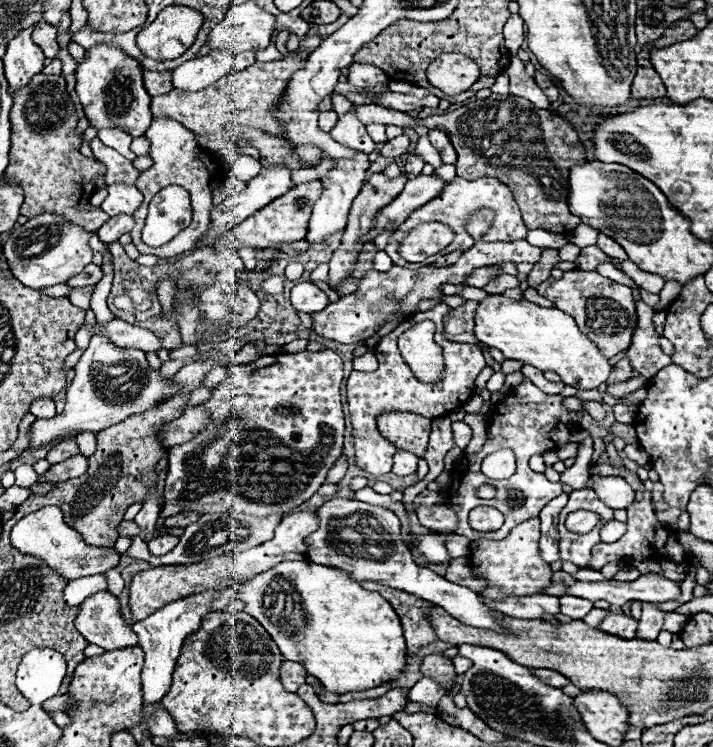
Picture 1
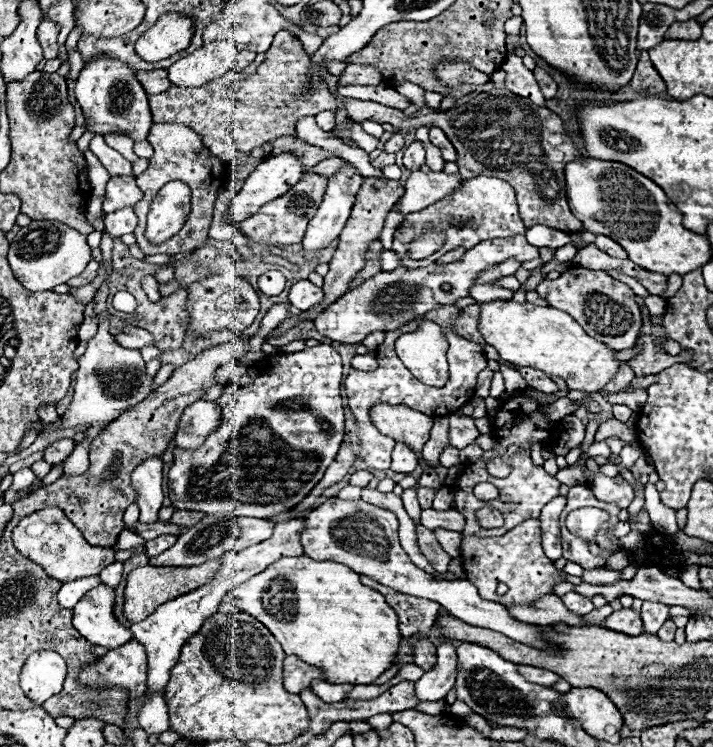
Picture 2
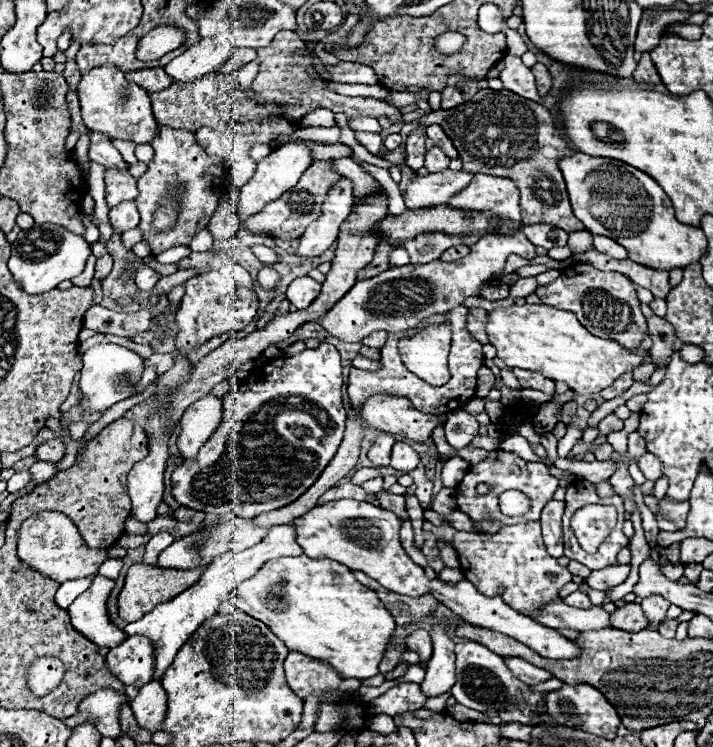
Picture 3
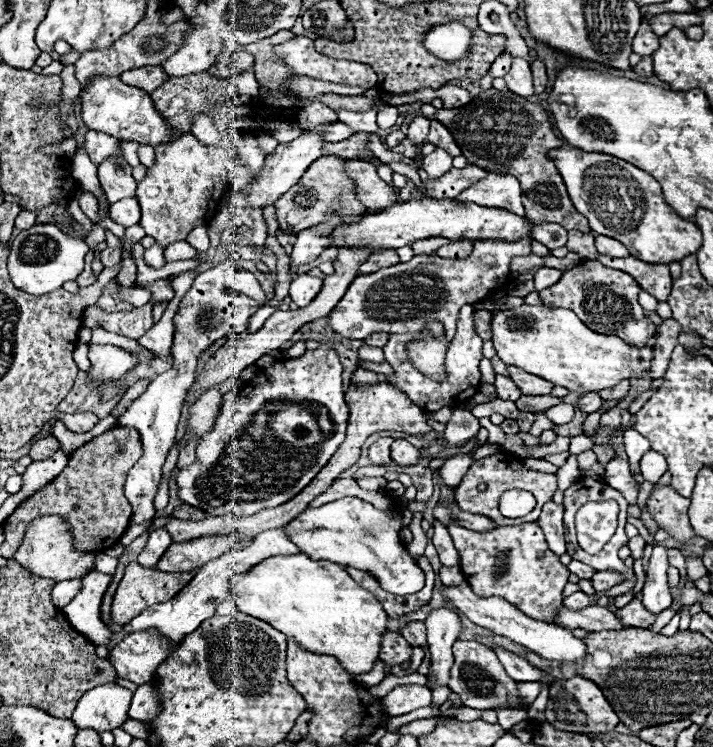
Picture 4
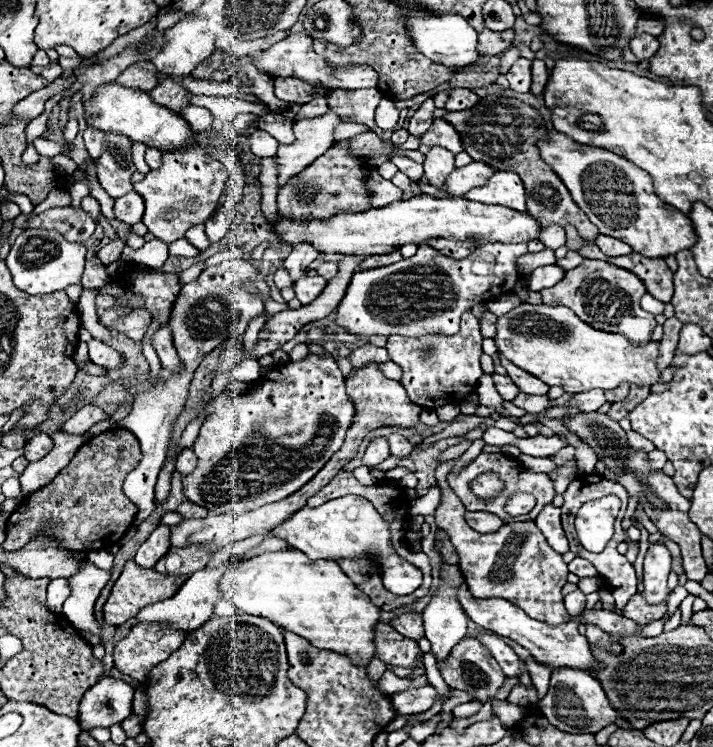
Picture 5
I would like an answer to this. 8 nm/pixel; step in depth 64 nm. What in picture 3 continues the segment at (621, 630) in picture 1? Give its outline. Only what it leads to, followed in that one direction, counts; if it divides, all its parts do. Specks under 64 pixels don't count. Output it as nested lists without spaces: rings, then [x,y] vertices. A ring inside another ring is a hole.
[[[632,602],[622,608],[616,608],[616,612],[610,614],[610,626],[622,628],[626,632],[640,632],[642,628],[648,628],[648,620],[646,620],[640,604]]]

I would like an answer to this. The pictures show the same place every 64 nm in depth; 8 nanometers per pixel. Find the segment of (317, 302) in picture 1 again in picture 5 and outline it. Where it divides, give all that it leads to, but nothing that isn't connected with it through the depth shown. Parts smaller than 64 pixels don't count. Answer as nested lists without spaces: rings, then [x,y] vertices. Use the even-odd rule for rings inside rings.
[[[302,276],[302,280],[296,280],[292,288],[294,288],[300,304],[306,306],[322,294],[324,286],[326,286],[326,280],[322,276]]]

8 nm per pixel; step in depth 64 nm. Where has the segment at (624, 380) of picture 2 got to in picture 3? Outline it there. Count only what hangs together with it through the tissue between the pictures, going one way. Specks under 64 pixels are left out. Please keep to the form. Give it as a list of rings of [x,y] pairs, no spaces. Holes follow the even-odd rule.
[[[628,372],[628,374],[622,374],[610,388],[606,388],[606,390],[602,390],[600,394],[602,394],[602,398],[604,400],[612,400],[612,398],[618,398],[618,396],[622,396],[630,386],[632,386],[632,372]]]

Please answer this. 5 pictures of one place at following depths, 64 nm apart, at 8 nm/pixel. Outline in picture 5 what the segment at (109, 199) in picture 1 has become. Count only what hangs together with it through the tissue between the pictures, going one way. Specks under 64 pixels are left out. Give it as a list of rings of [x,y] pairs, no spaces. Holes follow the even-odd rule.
[[[106,132],[106,144],[108,150],[96,160],[98,166],[98,180],[102,188],[110,194],[110,198],[124,196],[126,192],[132,192],[132,174],[136,172],[132,158],[130,158],[130,146],[132,140],[120,134]]]

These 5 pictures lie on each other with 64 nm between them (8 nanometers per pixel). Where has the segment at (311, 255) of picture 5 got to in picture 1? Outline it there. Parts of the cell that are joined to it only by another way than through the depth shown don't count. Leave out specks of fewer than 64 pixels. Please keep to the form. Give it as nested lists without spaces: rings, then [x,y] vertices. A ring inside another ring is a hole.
[[[356,154],[354,158],[334,160],[334,166],[330,168],[330,172],[324,178],[320,178],[322,180],[322,194],[314,202],[314,208],[312,208],[312,218],[310,218],[310,226],[308,226],[308,244],[322,242],[328,236],[332,236],[334,232],[346,228],[350,204],[354,202],[354,196],[358,196],[358,192],[362,190],[368,164],[370,162],[368,162],[366,154]]]

